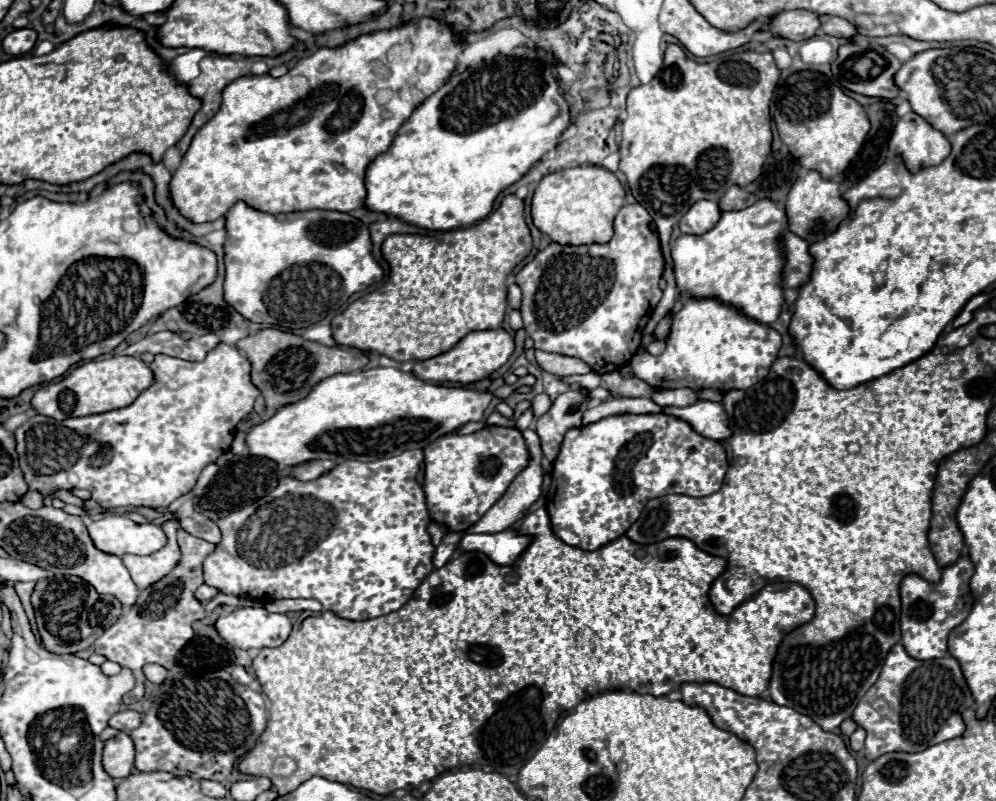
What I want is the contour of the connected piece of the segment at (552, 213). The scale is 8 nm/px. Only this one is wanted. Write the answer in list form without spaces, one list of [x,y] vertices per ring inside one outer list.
[[[601,166],[565,168],[545,176],[533,196],[531,218],[541,234],[565,246],[607,244],[613,238],[613,218],[625,202],[625,190],[617,176]]]

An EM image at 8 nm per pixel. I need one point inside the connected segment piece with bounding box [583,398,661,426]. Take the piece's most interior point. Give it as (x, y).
(612, 406)

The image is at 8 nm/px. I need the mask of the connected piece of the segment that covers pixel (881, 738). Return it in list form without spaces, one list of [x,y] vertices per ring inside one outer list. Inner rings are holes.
[[[895,644],[895,648],[891,648],[891,652],[885,658],[879,680],[867,690],[867,694],[857,704],[851,718],[855,720],[859,728],[867,732],[865,756],[867,760],[875,760],[887,752],[923,752],[929,746],[961,736],[965,732],[961,714],[973,704],[975,700],[971,696],[971,690],[963,678],[959,662],[953,656],[943,656],[939,660],[923,662],[923,660],[911,658],[901,644]]]

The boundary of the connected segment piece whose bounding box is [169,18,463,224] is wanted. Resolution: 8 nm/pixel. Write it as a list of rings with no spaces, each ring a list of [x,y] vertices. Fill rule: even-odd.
[[[423,18],[395,30],[359,36],[341,48],[319,48],[281,78],[263,74],[231,82],[223,90],[221,110],[199,128],[181,166],[173,172],[169,196],[175,208],[195,224],[225,216],[239,200],[267,214],[305,210],[351,212],[361,208],[367,164],[391,146],[399,126],[411,112],[445,84],[461,50],[463,46],[453,40],[449,26],[435,18]]]

